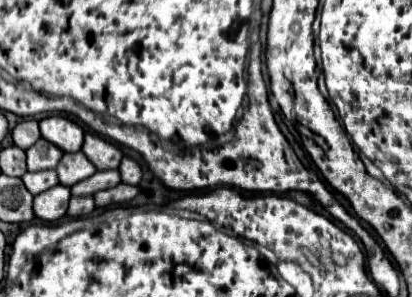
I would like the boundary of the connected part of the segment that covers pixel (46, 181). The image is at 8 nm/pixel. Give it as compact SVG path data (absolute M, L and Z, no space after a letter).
M55 171L25 173L25 175L21 177L21 181L25 183L25 187L27 187L27 191L29 191L31 195L39 195L39 193L43 193L43 191L47 191L47 189L51 189L51 187L55 187L55 185L59 183Z

